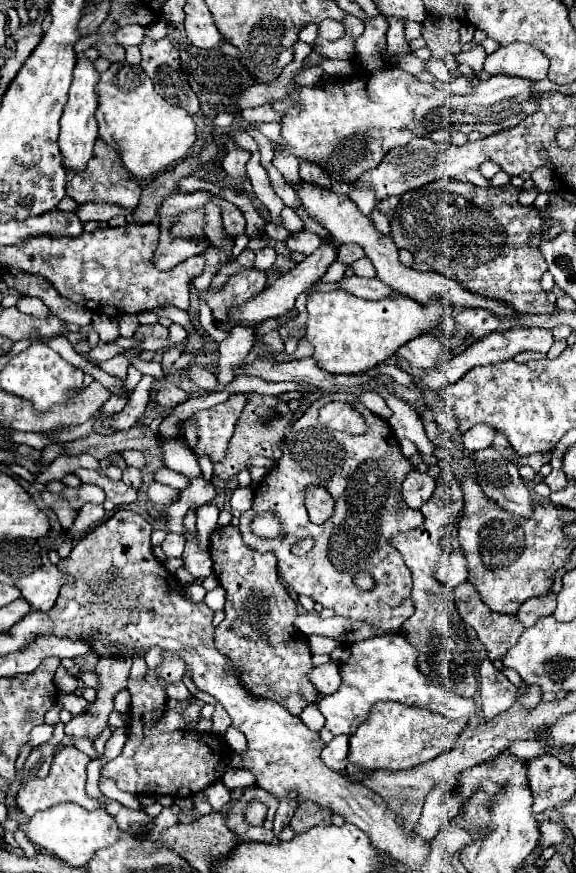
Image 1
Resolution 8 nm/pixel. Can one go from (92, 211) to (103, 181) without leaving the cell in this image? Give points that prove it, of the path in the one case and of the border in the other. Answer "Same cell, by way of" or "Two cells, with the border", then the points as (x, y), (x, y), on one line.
Two cells, with the border (79, 205), (85, 203), (99, 202), (108, 203), (111, 205), (118, 205), (122, 208), (133, 209)

